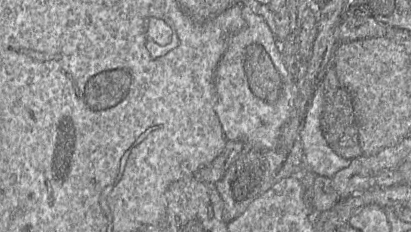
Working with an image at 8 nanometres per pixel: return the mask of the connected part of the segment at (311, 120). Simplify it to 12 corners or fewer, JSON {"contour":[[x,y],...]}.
{"contour":[[323,81],[308,105],[300,136],[306,169],[328,178],[351,160],[321,130]]}

